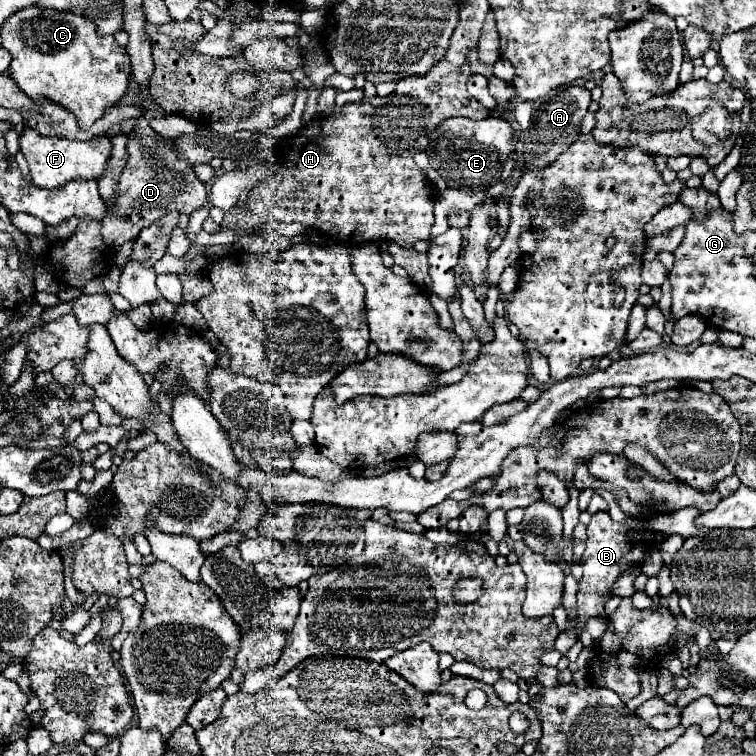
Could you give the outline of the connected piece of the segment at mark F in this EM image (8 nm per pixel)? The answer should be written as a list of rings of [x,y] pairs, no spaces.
[[[26,128],[20,134],[20,148],[28,160],[32,182],[38,188],[58,188],[74,178],[98,180],[106,172],[106,164],[112,154],[112,142],[108,136],[96,136],[92,140],[68,140],[62,136],[42,136],[36,130]]]

